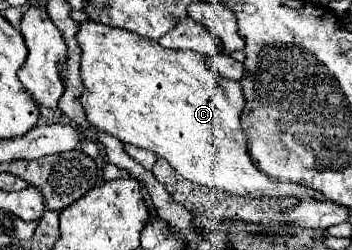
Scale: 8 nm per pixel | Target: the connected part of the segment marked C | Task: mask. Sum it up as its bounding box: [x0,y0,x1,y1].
[77,23,317,199]

